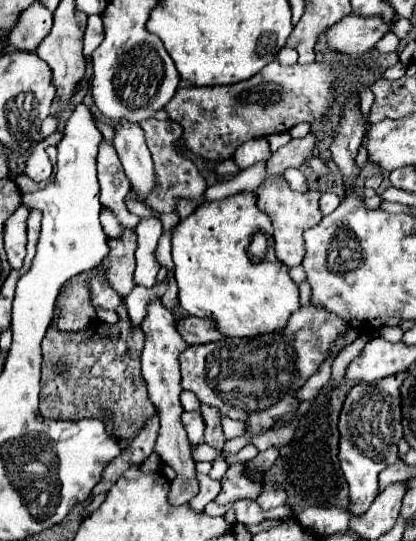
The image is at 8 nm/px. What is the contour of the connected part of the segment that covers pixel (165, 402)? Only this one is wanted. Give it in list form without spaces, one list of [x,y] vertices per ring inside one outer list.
[[[155,298],[147,304],[147,314],[141,322],[141,328],[145,332],[145,348],[141,354],[141,372],[143,380],[147,382],[147,394],[155,406],[155,412],[159,416],[159,436],[155,442],[155,454],[159,460],[167,466],[171,466],[177,474],[177,478],[171,482],[171,492],[169,492],[169,502],[173,506],[187,504],[195,494],[199,492],[197,478],[195,478],[195,466],[191,458],[191,448],[187,442],[187,432],[181,422],[181,414],[185,412],[179,394],[181,394],[181,376],[179,376],[179,354],[187,348],[183,338],[177,334],[175,328],[175,316],[171,310],[167,310],[161,302],[161,298]]]

